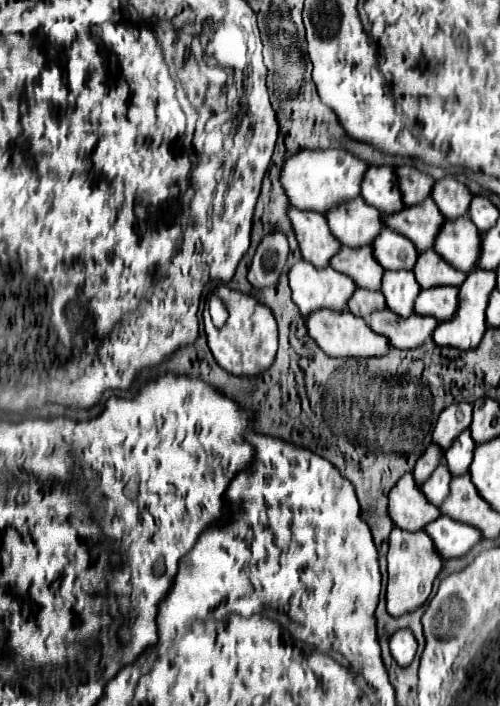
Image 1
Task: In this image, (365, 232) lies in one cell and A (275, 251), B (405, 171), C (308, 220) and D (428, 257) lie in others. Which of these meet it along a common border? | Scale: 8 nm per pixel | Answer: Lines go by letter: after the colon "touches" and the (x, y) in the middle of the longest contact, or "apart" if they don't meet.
A: apart
B: apart
C: touches (330, 230)
D: apart

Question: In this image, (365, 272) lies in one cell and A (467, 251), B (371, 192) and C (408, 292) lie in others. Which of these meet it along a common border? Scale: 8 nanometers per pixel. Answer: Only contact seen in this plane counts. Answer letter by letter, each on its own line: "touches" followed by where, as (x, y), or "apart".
A: apart
B: apart
C: touches (382, 279)

